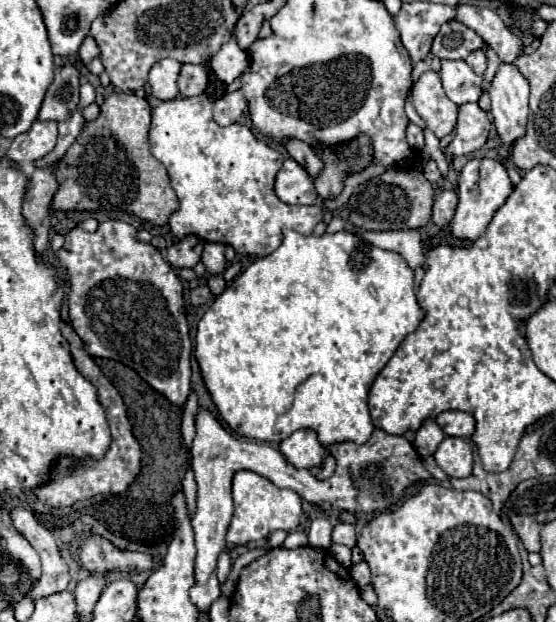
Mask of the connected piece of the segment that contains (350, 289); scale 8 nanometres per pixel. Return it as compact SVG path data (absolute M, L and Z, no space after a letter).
M284 230L284 240L282 240L280 248L274 250L272 254L264 256L264 258L254 260L210 304L210 308L206 310L202 320L198 322L194 356L198 360L202 380L210 392L214 406L218 408L222 420L236 434L240 434L244 438L254 438L254 440L278 444L284 438L288 438L292 432L302 430L302 428L310 428L318 434L320 444L326 448L330 444L340 444L344 440L356 440L356 444L364 444L374 432L374 424L372 424L372 418L368 412L368 390L370 390L374 378L380 374L380 370L392 358L392 354L396 352L396 348L404 340L404 336L414 332L422 318L424 318L424 310L418 306L416 294L414 294L414 272L400 254L370 246L364 240L360 240L354 232L336 232L336 234L324 234L324 236L316 238L312 234L300 236L294 230Z

